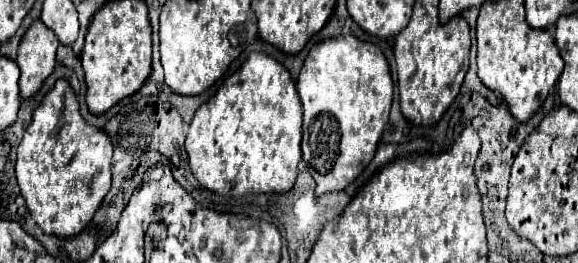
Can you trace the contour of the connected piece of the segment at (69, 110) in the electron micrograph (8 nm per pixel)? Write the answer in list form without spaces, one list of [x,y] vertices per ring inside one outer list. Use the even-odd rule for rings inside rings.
[[[58,79],[44,95],[16,151],[16,181],[38,227],[58,237],[74,237],[84,231],[110,189],[112,139],[82,119],[66,79]]]

